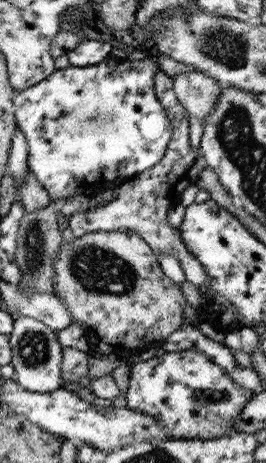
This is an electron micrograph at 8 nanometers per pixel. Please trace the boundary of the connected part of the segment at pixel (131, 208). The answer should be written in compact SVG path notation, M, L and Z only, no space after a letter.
M157 69L155 75L153 75L153 92L155 98L163 107L165 116L169 119L172 128L164 156L151 168L131 176L127 182L119 184L117 188L113 189L114 196L111 198L111 202L99 204L91 210L77 212L77 214L69 216L68 219L62 220L62 223L71 230L74 238L85 236L89 232L133 232L147 244L157 258L163 256L163 254L175 256L175 260L179 262L187 282L191 282L197 288L199 294L205 294L207 290L211 290L209 281L207 281L207 273L203 270L203 265L185 249L178 229L171 228L167 224L167 211L179 204L177 200L180 194L189 185L194 184L201 169L206 165L201 157L200 150L195 151L190 148L187 113L176 99L172 78L161 69Z

